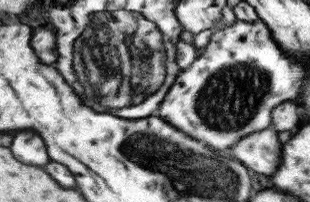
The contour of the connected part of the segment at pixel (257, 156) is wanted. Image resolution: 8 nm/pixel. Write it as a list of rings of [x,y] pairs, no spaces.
[[[264,129],[260,133],[252,133],[244,137],[240,145],[234,146],[236,149],[232,149],[232,155],[236,160],[244,161],[244,165],[254,169],[256,173],[272,177],[282,163],[283,144],[278,139],[278,132]]]

